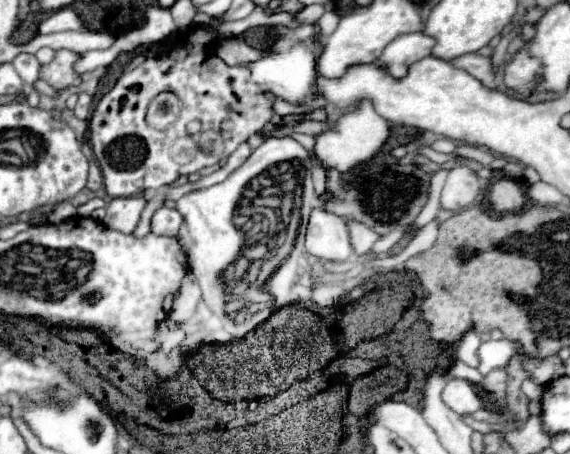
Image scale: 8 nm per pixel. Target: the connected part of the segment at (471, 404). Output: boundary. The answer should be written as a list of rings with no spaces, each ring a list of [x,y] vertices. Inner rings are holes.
[[[452,378],[446,382],[442,390],[442,400],[446,402],[448,408],[452,408],[458,414],[472,414],[484,406],[476,394],[474,384],[458,378]]]

